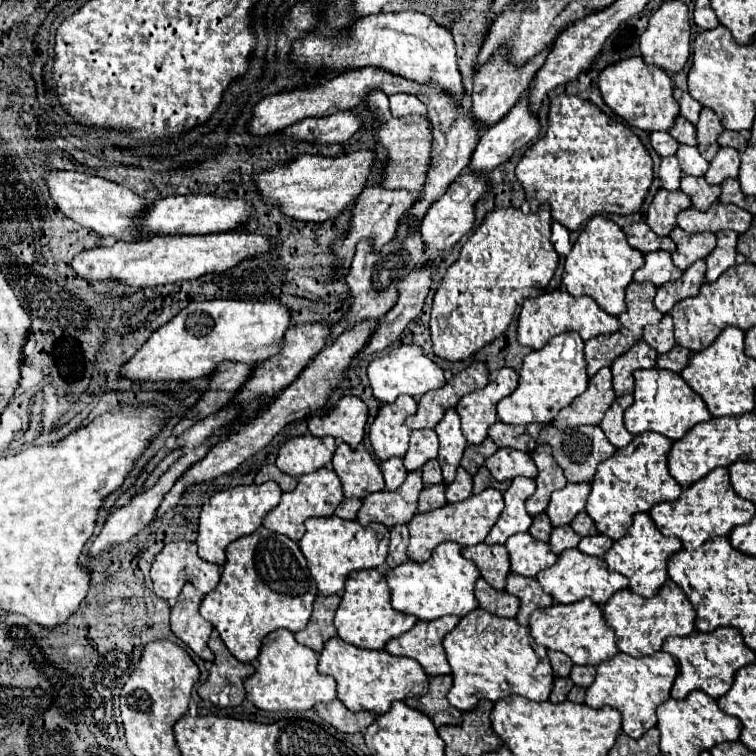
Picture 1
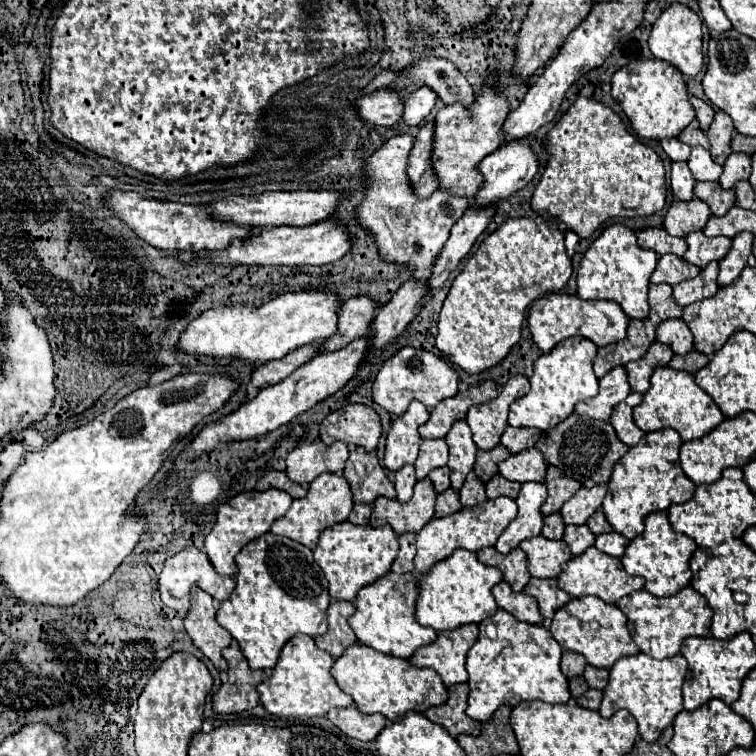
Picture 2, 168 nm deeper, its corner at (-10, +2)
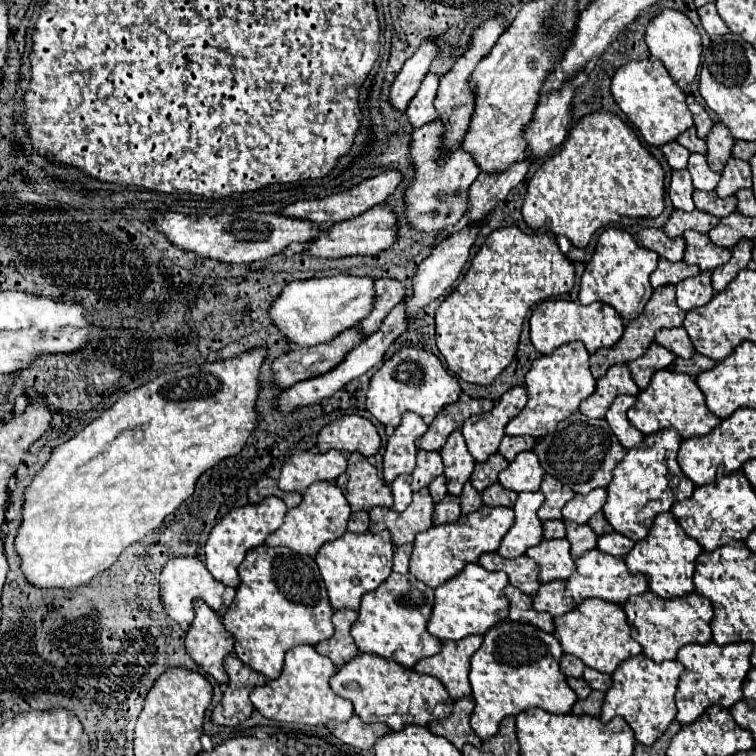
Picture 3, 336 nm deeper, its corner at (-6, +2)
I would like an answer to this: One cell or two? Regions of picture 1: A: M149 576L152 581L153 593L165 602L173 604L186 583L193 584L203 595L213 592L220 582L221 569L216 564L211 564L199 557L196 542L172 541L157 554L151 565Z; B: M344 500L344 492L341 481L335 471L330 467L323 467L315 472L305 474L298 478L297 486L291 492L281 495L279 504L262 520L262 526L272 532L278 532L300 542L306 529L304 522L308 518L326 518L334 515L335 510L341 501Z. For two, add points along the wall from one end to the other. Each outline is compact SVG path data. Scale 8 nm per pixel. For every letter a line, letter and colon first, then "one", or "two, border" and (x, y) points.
A: one
B: one

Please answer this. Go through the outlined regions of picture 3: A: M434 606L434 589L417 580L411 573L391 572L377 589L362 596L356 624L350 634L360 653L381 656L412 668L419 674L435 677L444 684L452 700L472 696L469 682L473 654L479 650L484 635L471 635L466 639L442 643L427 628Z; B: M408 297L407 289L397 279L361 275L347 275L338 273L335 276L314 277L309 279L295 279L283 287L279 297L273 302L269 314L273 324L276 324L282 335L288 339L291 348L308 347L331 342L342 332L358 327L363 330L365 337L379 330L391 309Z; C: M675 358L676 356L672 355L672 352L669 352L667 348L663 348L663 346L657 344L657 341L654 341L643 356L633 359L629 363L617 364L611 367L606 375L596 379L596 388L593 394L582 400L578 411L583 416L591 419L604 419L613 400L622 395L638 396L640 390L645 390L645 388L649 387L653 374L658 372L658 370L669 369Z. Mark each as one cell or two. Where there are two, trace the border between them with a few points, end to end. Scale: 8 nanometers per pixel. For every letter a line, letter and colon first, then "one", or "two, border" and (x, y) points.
A: two, border (442, 643), (437, 653), (423, 657), (414, 668)
B: two, border (376, 279), (374, 284), (374, 305), (370, 314), (358, 326)
C: two, border (628, 363), (627, 367), (630, 375), (640, 389)

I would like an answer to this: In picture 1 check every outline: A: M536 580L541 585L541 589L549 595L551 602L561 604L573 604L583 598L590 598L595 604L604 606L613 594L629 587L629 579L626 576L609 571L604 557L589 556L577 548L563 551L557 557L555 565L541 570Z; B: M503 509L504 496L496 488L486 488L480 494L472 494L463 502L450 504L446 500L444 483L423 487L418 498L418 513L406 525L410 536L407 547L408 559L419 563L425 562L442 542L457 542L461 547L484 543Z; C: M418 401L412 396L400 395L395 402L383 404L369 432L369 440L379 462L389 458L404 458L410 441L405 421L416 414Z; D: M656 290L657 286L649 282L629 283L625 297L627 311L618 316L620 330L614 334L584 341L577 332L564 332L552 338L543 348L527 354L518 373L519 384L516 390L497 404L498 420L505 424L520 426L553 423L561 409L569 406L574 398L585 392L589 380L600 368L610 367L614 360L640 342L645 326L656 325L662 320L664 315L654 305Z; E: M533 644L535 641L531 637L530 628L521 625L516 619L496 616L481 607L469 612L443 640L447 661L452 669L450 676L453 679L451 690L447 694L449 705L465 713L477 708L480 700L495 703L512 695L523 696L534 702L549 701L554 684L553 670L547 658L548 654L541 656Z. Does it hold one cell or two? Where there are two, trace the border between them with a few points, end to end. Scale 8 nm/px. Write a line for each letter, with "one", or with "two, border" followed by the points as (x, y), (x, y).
A: one
B: two, border (448, 503), (436, 509), (418, 513)
C: one
D: two, border (586, 341), (584, 349), (585, 372), (590, 378)
E: one

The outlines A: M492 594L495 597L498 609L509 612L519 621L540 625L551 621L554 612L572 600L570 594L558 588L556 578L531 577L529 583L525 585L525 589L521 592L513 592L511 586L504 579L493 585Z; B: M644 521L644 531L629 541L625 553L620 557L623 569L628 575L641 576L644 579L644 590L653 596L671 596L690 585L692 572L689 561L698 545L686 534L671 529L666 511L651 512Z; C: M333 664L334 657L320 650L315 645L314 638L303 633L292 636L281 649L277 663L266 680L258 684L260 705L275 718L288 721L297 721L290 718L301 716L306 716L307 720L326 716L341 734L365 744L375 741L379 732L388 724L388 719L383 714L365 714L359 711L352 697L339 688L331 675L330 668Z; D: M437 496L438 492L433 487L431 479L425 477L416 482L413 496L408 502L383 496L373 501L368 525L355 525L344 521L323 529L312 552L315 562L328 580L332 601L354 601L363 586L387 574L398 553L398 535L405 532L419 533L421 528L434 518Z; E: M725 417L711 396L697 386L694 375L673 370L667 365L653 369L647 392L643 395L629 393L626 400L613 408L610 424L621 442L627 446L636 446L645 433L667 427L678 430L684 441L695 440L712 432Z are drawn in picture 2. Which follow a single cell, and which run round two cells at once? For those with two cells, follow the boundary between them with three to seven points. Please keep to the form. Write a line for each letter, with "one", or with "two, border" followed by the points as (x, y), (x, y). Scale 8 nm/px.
A: two, border (522, 591), (530, 595), (537, 602), (538, 611), (545, 622)
B: one
C: two, border (353, 705), (345, 707), (335, 706), (326, 715)
D: two, border (368, 525), (378, 526), (387, 524), (398, 534)
E: two, border (642, 395), (641, 401), (632, 409), (632, 418), (634, 423), (645, 432)

